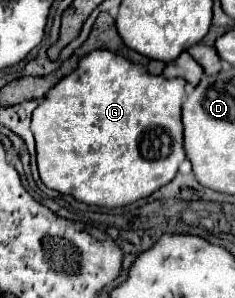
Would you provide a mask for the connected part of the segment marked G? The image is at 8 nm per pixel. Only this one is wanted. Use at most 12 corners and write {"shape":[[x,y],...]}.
{"shape":[[94,50],[32,114],[42,182],[126,206],[184,152],[184,78]]}

